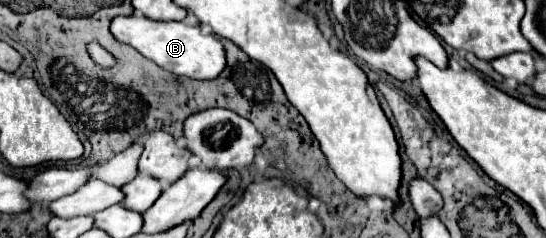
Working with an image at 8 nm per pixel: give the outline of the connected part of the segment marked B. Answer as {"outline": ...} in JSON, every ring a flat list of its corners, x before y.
{"outline":[[115,17,111,21,111,33,117,41,131,45,147,59,155,61,165,71,171,71,181,77,191,77,199,81,215,79,225,69,225,47,211,35,203,33,199,27,189,27,179,21,153,21,147,17]]}

